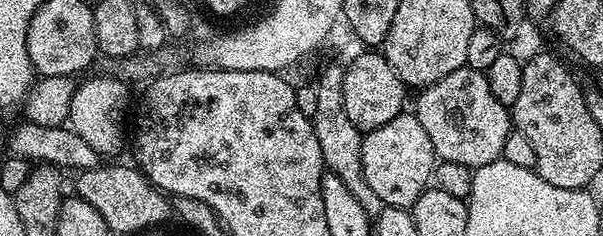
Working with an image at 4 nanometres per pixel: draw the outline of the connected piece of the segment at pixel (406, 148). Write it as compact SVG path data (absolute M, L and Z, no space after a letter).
M414 112L397 114L388 124L369 131L362 140L364 180L368 180L368 188L380 196L383 206L413 207L414 201L431 185L434 162L432 140L428 140L428 132L424 132Z

